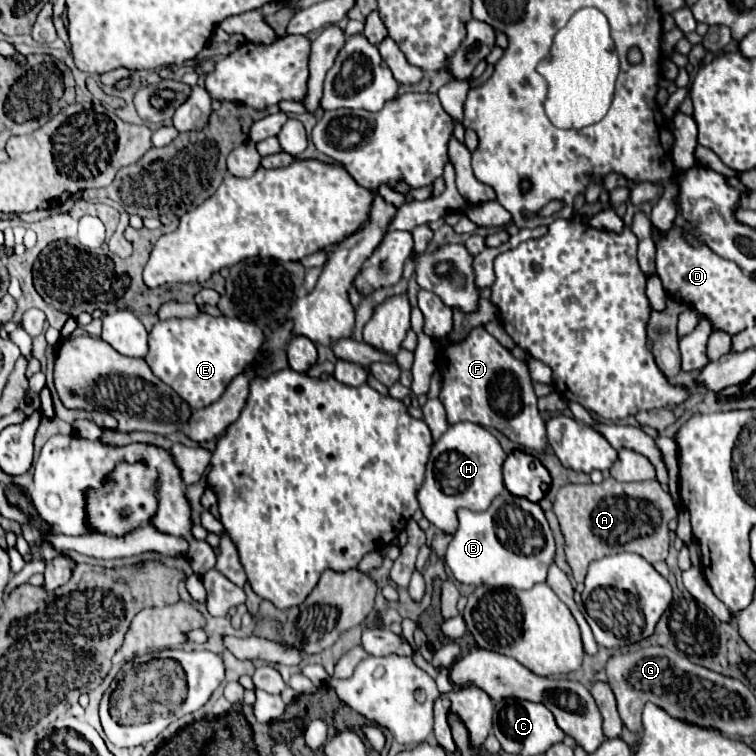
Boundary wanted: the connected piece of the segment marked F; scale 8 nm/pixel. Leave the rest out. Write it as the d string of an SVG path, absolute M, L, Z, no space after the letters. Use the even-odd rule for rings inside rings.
M482 325L474 327L470 335L459 343L446 343L440 353L442 391L440 401L446 409L448 423L472 421L484 427L500 429L514 443L544 451L546 427L536 407L536 395L530 379L528 365L518 361L508 349L504 349Z

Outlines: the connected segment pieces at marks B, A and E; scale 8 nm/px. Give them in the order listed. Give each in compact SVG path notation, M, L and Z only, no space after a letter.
M521 498L521 508L538 521L545 536L545 545L536 555L526 557L520 552L506 549L496 537L496 513L498 503L494 503L486 511L470 511L458 509L458 531L452 535L452 541L446 549L446 565L450 567L456 581L466 585L492 585L492 587L514 587L514 589L530 589L534 583L546 581L548 565L554 561L554 539L545 514L538 503Z
M612 477L600 485L564 485L556 493L554 513L564 535L566 561L576 583L584 583L590 561L606 555L630 551L642 555L648 563L664 561L670 547L668 521L678 515L670 493L666 493L656 479L620 483Z
M200 313L192 319L158 321L148 333L150 351L144 357L156 377L170 385L192 409L202 409L220 399L228 383L240 375L264 341L258 325L236 321L232 317L212 317Z

